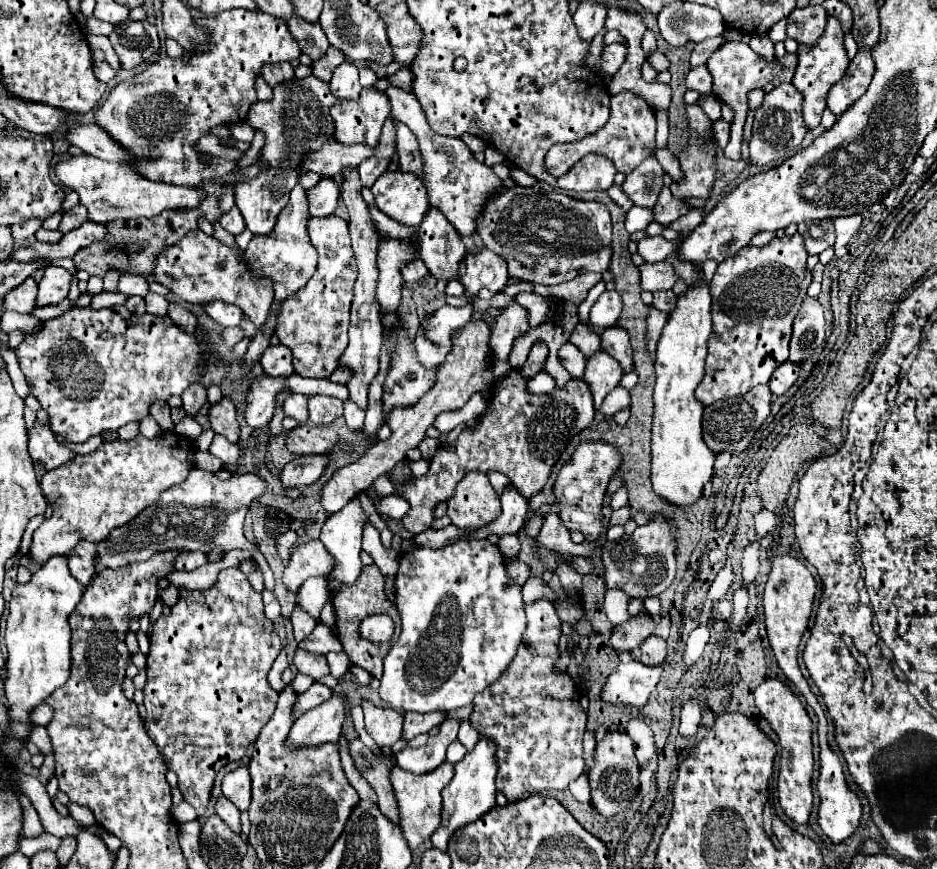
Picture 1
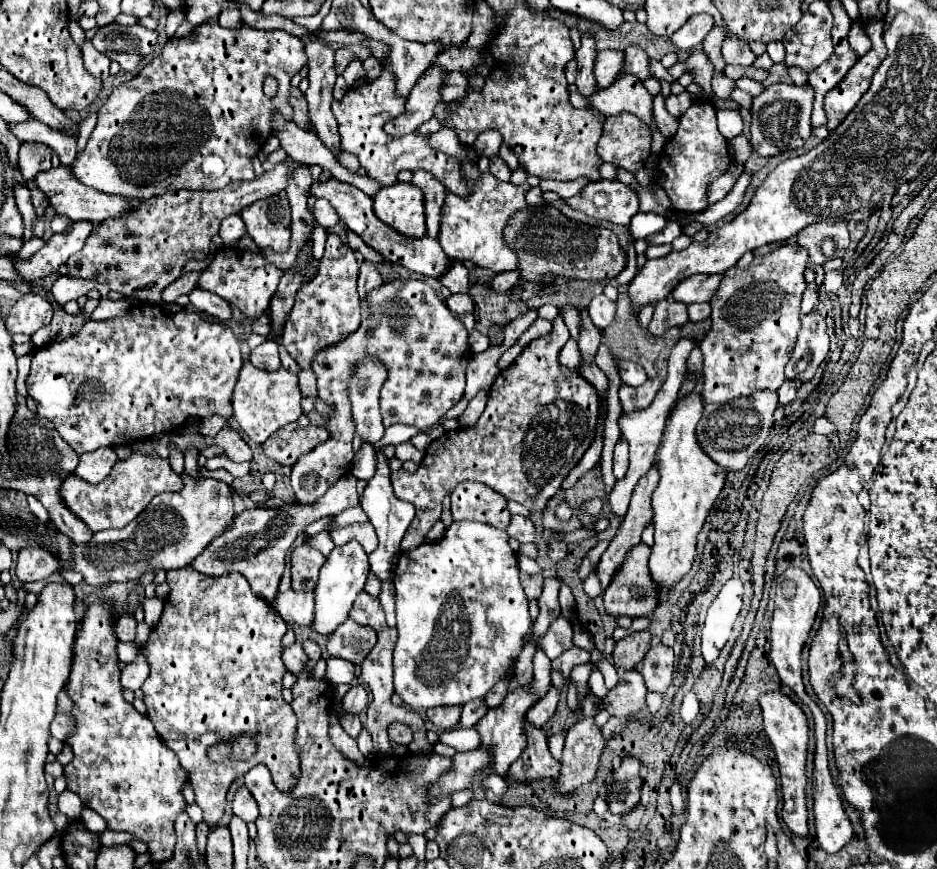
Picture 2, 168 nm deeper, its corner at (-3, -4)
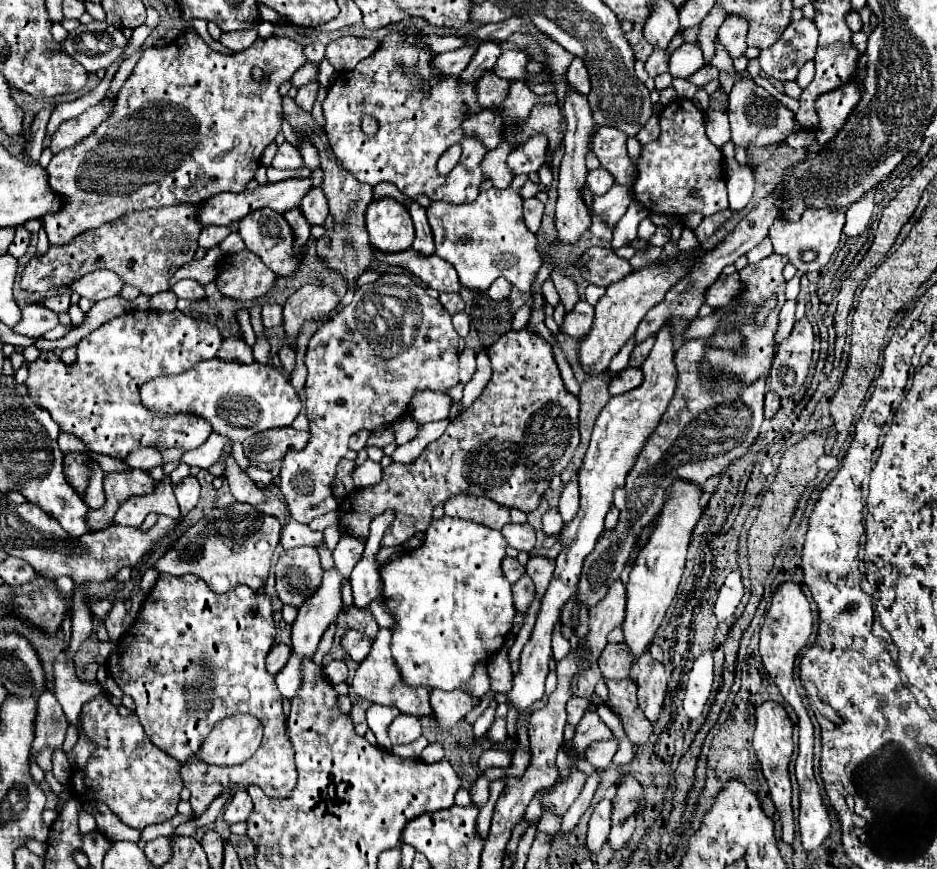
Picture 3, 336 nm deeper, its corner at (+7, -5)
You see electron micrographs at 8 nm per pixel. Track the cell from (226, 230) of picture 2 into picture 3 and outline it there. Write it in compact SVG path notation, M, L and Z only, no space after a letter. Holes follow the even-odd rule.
M206 226L200 234L198 244L208 250L208 248L216 246L218 242L222 242L230 232L232 232L232 228L228 228L228 226Z

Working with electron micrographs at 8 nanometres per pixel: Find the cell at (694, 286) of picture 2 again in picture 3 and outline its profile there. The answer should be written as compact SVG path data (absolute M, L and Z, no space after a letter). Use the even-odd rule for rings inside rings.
M720 274L716 278L716 282L704 292L704 302L710 304L712 308L726 306L730 302L730 298L734 298L734 294L738 294L738 290L742 290L742 284L738 284L738 274L732 274L732 276Z

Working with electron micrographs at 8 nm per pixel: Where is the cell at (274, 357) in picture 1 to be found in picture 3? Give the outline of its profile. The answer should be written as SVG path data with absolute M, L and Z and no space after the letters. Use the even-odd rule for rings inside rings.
M224 338L222 350L218 352L218 358L230 360L230 362L242 362L242 364L256 362L252 348L242 338Z

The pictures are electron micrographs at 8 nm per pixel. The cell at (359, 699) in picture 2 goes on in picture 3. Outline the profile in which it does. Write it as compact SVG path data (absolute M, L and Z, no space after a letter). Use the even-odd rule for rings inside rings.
M382 628L378 632L378 636L374 638L372 650L370 654L360 662L354 678L352 678L352 694L364 700L370 700L374 704L382 704L382 706L396 706L402 714L412 714L412 716L430 716L430 702L428 702L428 690L426 688L418 688L418 690L410 690L400 674L398 668L394 666L392 654L390 654L390 630Z

